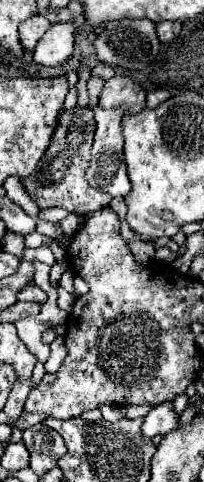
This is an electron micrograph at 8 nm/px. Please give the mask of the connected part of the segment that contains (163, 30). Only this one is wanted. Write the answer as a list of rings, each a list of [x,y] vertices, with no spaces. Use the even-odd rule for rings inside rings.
[[[161,21],[157,23],[157,37],[161,43],[173,41],[181,31],[181,21]]]

